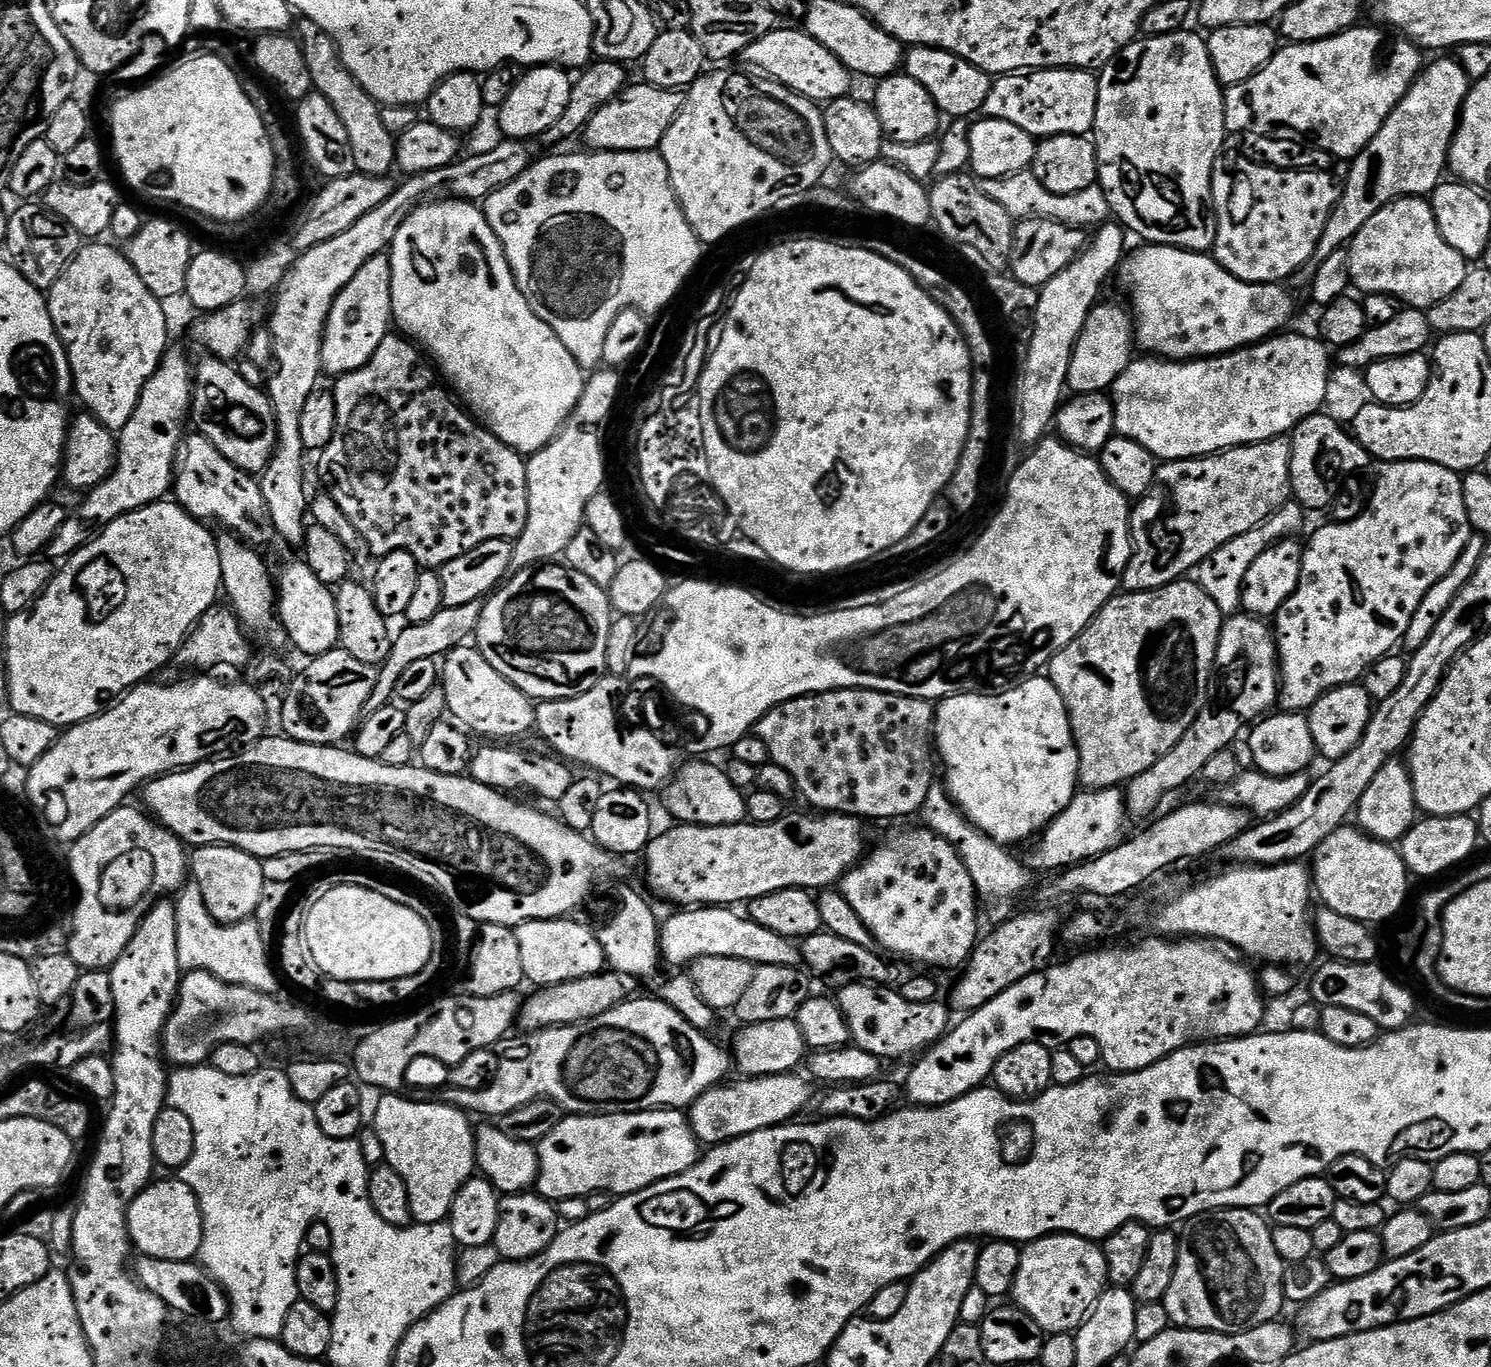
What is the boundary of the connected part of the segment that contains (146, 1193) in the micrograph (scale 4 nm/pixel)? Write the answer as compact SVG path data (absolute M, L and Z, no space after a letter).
M178 1178L156 1183L149 1183L128 1207L128 1239L141 1256L167 1260L196 1260L202 1246L204 1219L194 1190L190 1190L190 1186L186 1186Z

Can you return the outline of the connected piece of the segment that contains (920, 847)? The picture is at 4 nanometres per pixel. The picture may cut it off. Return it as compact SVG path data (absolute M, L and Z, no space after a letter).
M923 826L908 828L890 837L881 848L872 853L869 851L855 868L844 875L838 888L885 953L893 952L896 956L905 956L932 968L959 969L971 957L981 935L980 912L976 909L978 893L970 878L970 870L962 866L958 850L954 850L946 838Z

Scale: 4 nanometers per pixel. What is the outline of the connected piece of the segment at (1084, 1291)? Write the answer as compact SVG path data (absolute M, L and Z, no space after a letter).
M1057 1234L1043 1236L1041 1240L1033 1240L1023 1245L1018 1262L1018 1274L1014 1278L1010 1296L1011 1299L1016 1299L1013 1300L1015 1307L1030 1314L1030 1318L1034 1318L1034 1322L1038 1322L1038 1326L1042 1326L1045 1333L1075 1333L1107 1287L1109 1287L1108 1271L1103 1247L1099 1243L1084 1240L1080 1236Z

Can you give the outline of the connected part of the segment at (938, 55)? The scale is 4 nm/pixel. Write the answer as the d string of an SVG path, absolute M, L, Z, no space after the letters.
M909 47L902 68L910 78L914 78L914 82L922 82L922 86L926 86L930 98L934 98L934 102L945 117L972 115L975 117L983 109L992 89L993 77L987 72L978 70L978 66L941 48Z

